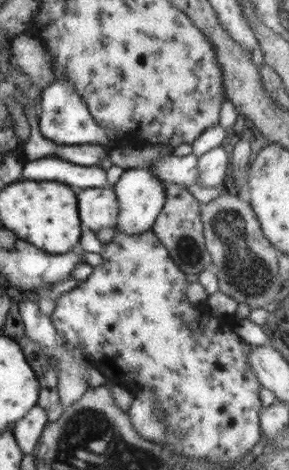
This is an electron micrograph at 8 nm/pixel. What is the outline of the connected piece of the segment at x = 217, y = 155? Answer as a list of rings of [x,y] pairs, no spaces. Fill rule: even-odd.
[[[222,145],[202,154],[198,159],[196,184],[200,188],[204,188],[204,186],[214,188],[221,182],[227,182],[229,180],[229,175],[226,171],[229,170],[228,164],[230,164],[228,152]]]

